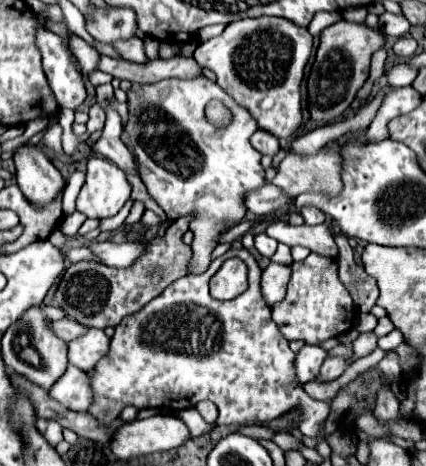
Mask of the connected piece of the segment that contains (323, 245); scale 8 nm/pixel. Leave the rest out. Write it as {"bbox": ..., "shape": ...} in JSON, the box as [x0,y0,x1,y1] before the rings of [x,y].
{"bbox":[266,220,338,258],"shape":[[[276,220],[276,222],[268,224],[266,234],[288,246],[306,246],[308,250],[322,254],[322,256],[330,256],[330,258],[338,256],[338,246],[334,242],[334,234],[326,224],[290,226],[284,220],[280,220],[280,222]]]}

